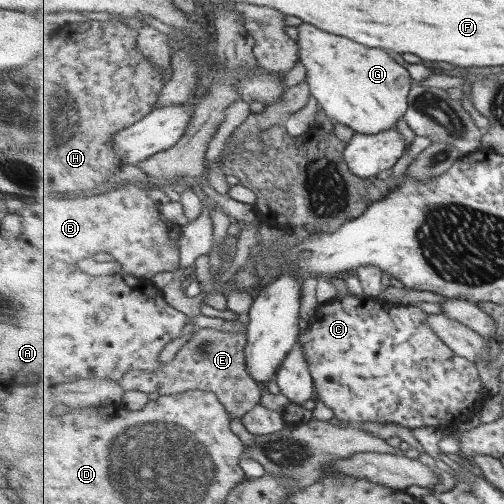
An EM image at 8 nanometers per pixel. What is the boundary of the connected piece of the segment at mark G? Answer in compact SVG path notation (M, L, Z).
M305 22L298 26L300 60L306 68L306 81L310 94L320 103L326 116L355 133L377 134L396 128L398 120L405 119L411 107L408 96L414 87L412 73L399 62L393 60L393 53L383 48L370 48L345 36L337 36L322 28Z

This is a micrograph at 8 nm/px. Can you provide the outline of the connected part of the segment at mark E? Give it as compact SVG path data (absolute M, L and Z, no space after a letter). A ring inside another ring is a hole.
M213 328L195 329L192 337L177 352L174 359L164 363L159 370L131 370L119 380L127 390L145 393L177 394L192 390L214 392L225 406L230 417L243 418L261 400L261 389L246 367L248 333L232 333Z

